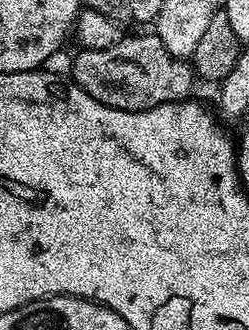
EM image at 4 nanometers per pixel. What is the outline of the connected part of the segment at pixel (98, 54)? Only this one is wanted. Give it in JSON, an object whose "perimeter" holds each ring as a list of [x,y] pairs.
{"perimeter":[[[156,33],[137,34],[134,38],[122,37],[111,48],[99,48],[98,50],[86,50],[84,48],[76,51],[78,54],[73,58],[72,81],[77,83],[87,96],[99,100],[99,104],[107,104],[111,108],[120,110],[146,110],[155,108],[164,102],[184,102],[190,97],[195,83],[195,71],[184,58],[176,58],[167,52],[163,40],[159,40]]]}

